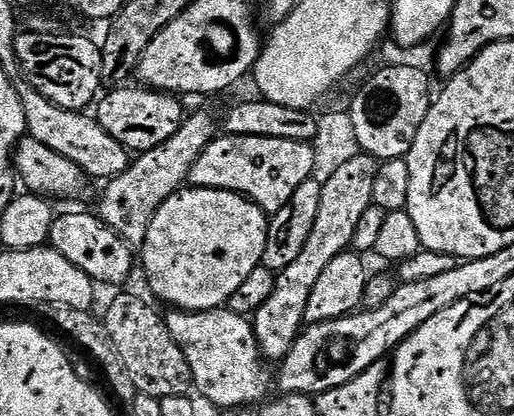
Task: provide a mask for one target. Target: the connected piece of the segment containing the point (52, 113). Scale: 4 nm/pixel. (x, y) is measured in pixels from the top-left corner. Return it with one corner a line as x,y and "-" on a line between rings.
27,83
21,84
19,91
22,111
26,111
27,136
38,139
38,143
50,147
50,151
58,151
58,155
66,155
66,159
78,163
80,170
89,178
111,179
128,169
129,150
125,149
122,143
118,143
118,139
111,137
97,123
95,116
84,111
58,107
54,102
47,101
38,90

